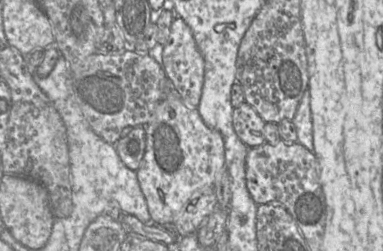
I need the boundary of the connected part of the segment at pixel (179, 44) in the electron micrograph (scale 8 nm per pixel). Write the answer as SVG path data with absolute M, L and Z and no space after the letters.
M175 16L161 51L161 65L183 102L197 108L201 99L205 61L190 27Z

